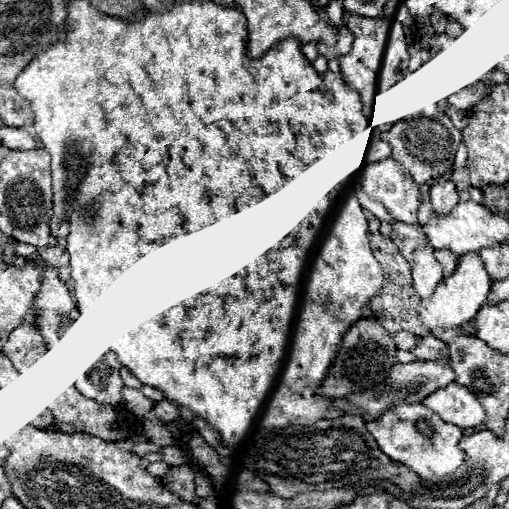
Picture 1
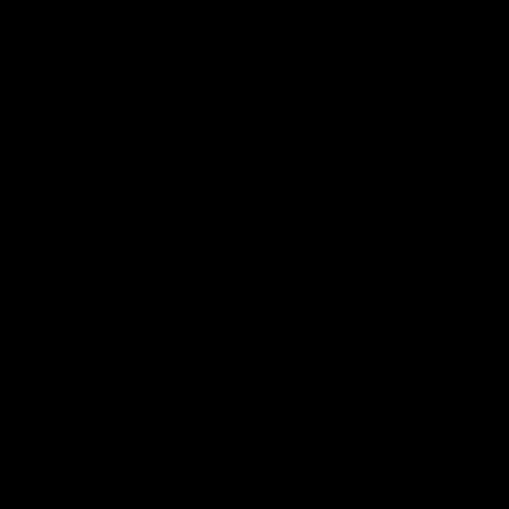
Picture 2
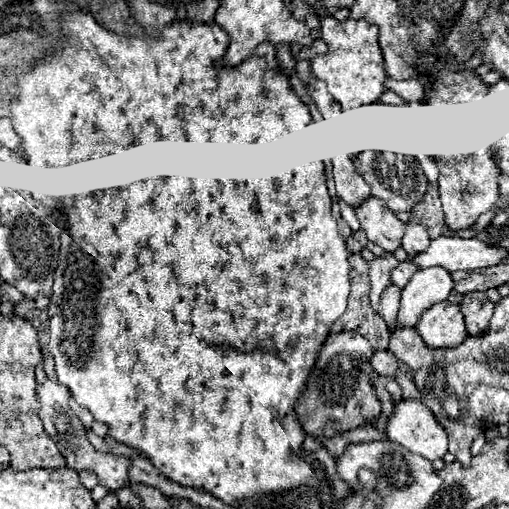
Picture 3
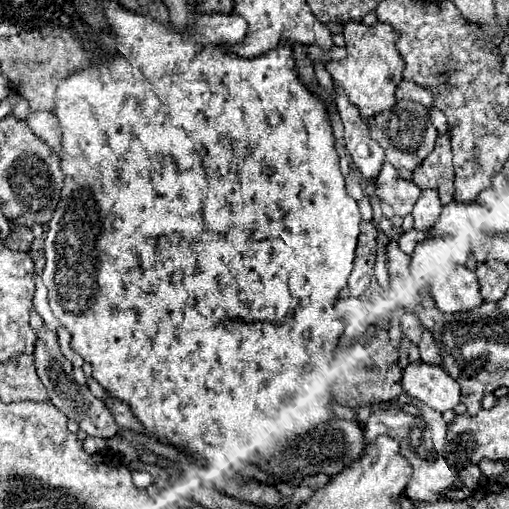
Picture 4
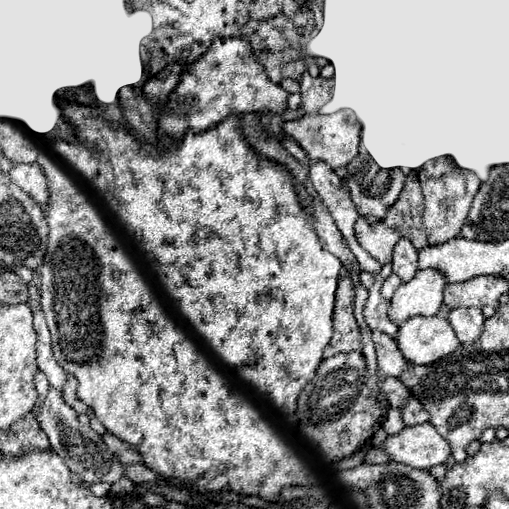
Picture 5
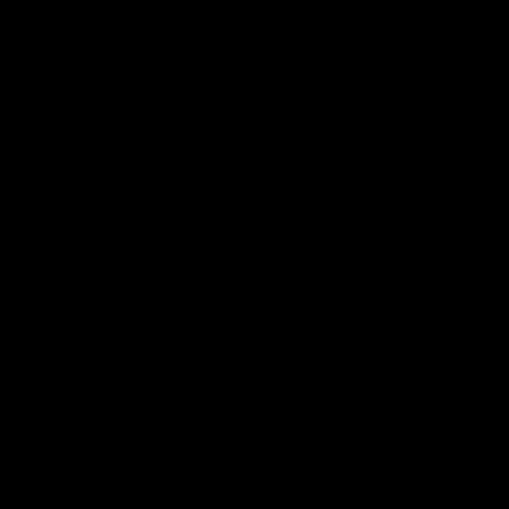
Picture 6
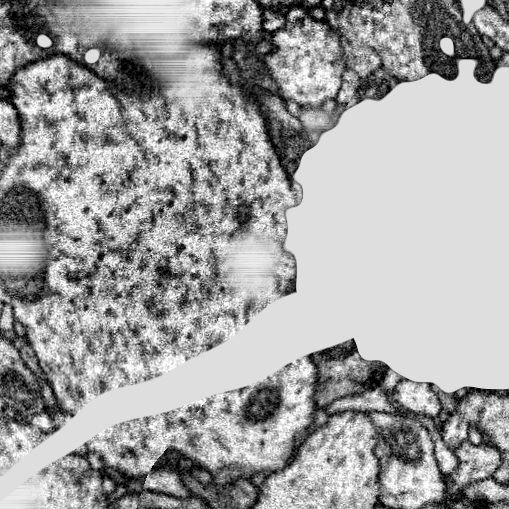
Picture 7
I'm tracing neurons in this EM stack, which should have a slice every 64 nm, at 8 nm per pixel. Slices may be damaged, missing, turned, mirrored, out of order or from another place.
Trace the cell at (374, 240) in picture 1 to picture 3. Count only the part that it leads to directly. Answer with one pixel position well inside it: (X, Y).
(359, 316)

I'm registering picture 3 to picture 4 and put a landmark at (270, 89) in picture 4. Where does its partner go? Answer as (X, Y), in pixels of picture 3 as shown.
(251, 98)

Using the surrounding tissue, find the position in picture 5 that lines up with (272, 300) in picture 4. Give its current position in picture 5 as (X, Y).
(233, 355)

